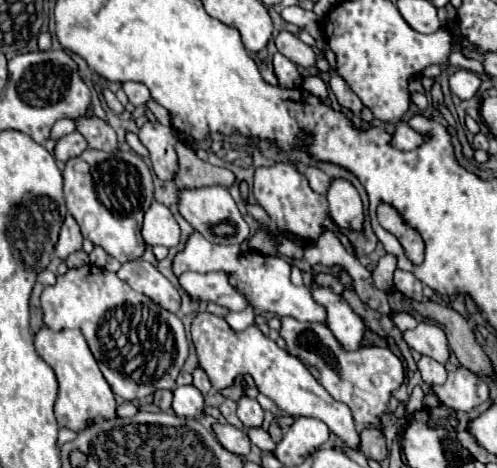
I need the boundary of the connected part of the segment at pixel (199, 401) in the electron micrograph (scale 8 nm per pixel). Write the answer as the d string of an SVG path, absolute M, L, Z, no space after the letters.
M194 385L176 387L172 409L178 417L198 417L204 411L204 395Z

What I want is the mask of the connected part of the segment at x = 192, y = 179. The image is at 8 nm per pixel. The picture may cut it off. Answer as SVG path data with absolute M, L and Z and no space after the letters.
M184 143L176 145L176 153L180 159L180 171L174 179L178 189L184 187L206 187L208 183L218 183L222 187L232 187L236 183L236 175L224 167L214 167L208 161L198 159L198 155L188 149Z

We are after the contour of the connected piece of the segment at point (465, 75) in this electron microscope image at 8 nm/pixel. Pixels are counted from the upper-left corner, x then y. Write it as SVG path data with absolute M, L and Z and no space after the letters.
M458 69L450 75L450 91L460 99L472 99L480 87L480 77L472 71Z

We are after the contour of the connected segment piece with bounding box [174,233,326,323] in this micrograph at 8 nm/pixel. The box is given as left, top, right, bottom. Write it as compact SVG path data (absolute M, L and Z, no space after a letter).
M192 233L186 249L174 257L174 273L182 275L186 271L196 273L210 273L222 269L232 277L232 285L244 289L250 305L262 311L270 311L278 317L294 317L298 321L312 321L312 323L326 323L326 309L312 299L312 289L306 285L296 287L290 281L290 267L282 257L266 257L260 253L240 251L236 245L216 245L208 239L200 237L200 233Z

